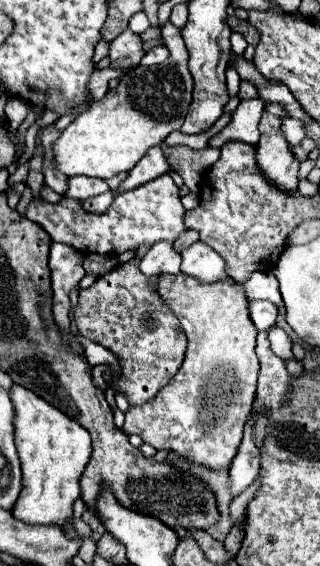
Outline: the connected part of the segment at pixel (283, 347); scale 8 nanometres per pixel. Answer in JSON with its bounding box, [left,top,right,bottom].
[269,326,295,360]

